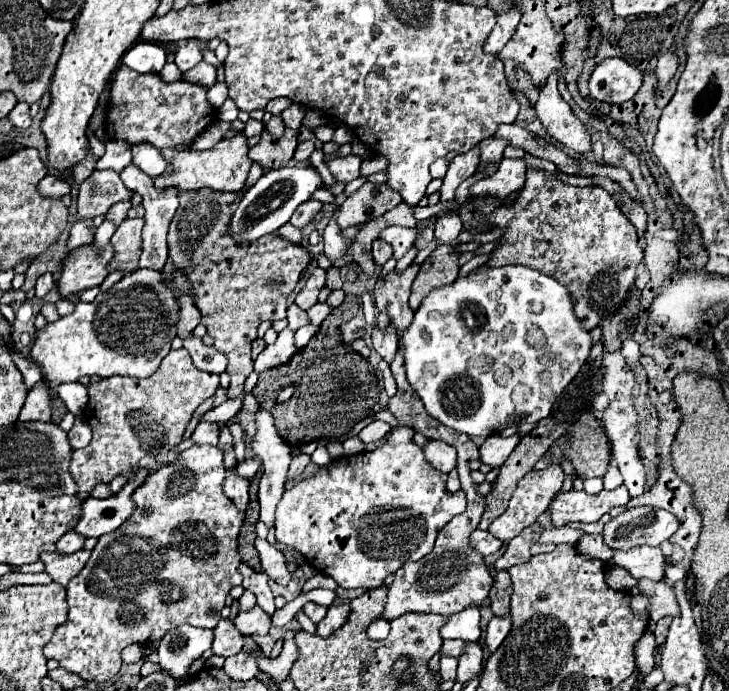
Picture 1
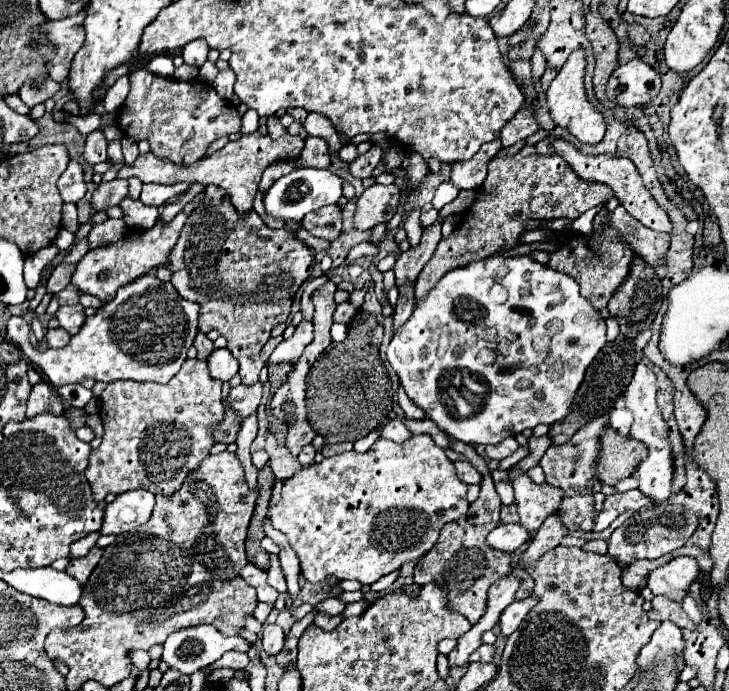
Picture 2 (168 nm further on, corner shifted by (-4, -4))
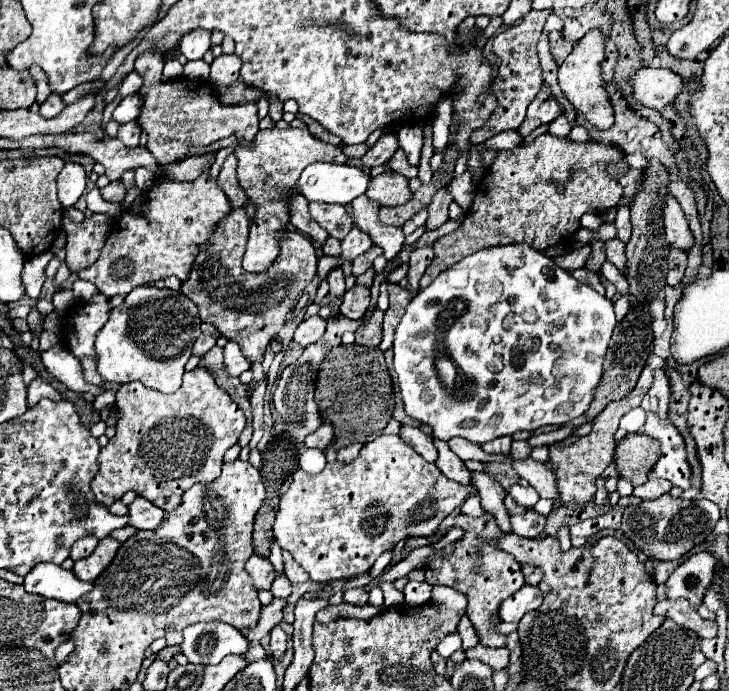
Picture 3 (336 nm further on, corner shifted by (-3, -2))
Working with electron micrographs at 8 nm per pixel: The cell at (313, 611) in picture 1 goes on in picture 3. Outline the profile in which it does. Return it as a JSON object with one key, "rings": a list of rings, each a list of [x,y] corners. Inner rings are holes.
{"rings":[[[353,588],[353,590],[343,592],[343,602],[353,604],[353,606],[365,606],[367,598],[369,598],[369,594],[365,588]]]}

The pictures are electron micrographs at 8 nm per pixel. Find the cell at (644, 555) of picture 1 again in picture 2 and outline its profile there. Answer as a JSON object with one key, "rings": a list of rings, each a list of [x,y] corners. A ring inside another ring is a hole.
{"rings":[[[680,556],[656,568],[648,578],[648,588],[656,596],[666,596],[668,600],[682,602],[690,590],[690,584],[698,578],[698,574],[700,566],[696,558]]]}

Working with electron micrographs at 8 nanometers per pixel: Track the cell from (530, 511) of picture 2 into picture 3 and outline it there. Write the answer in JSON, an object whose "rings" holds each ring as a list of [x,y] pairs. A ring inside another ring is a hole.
{"rings":[[[523,440],[523,442],[513,442],[513,448],[511,448],[511,458],[517,462],[517,460],[525,460],[525,458],[529,458],[529,454],[531,454],[531,446]]]}

